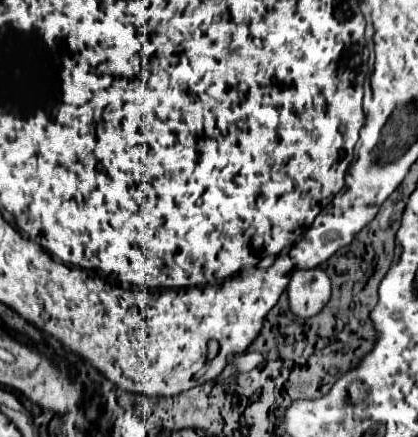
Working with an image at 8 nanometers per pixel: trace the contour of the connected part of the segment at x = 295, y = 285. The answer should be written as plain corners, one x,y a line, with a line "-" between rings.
301,269
291,275
289,305
299,317
317,315
331,297
331,279
323,269

